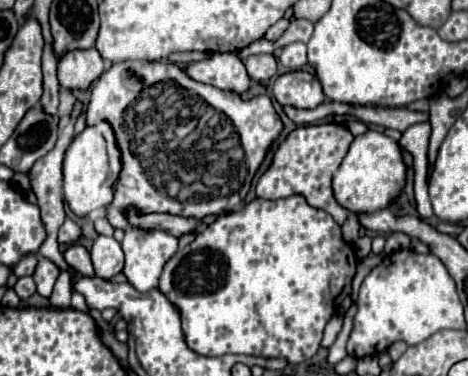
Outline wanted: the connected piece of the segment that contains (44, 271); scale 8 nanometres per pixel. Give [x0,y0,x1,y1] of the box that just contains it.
[34,259,60,297]

